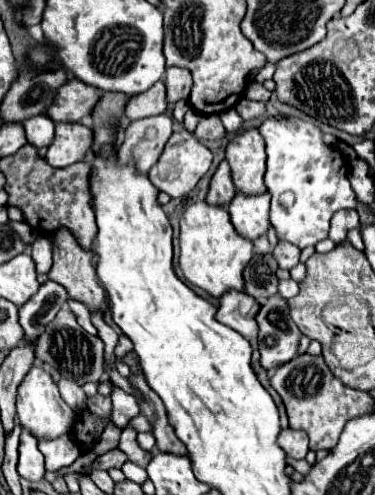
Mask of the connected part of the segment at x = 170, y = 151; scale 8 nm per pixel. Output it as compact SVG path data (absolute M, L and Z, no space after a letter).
M180 130L180 132L174 132L174 134L170 136L170 140L166 142L160 160L150 168L148 178L152 180L152 184L154 184L158 190L166 192L170 198L182 198L182 196L186 196L186 194L198 184L198 180L208 172L210 164L212 164L212 152L210 152L194 134L190 134L188 130Z

